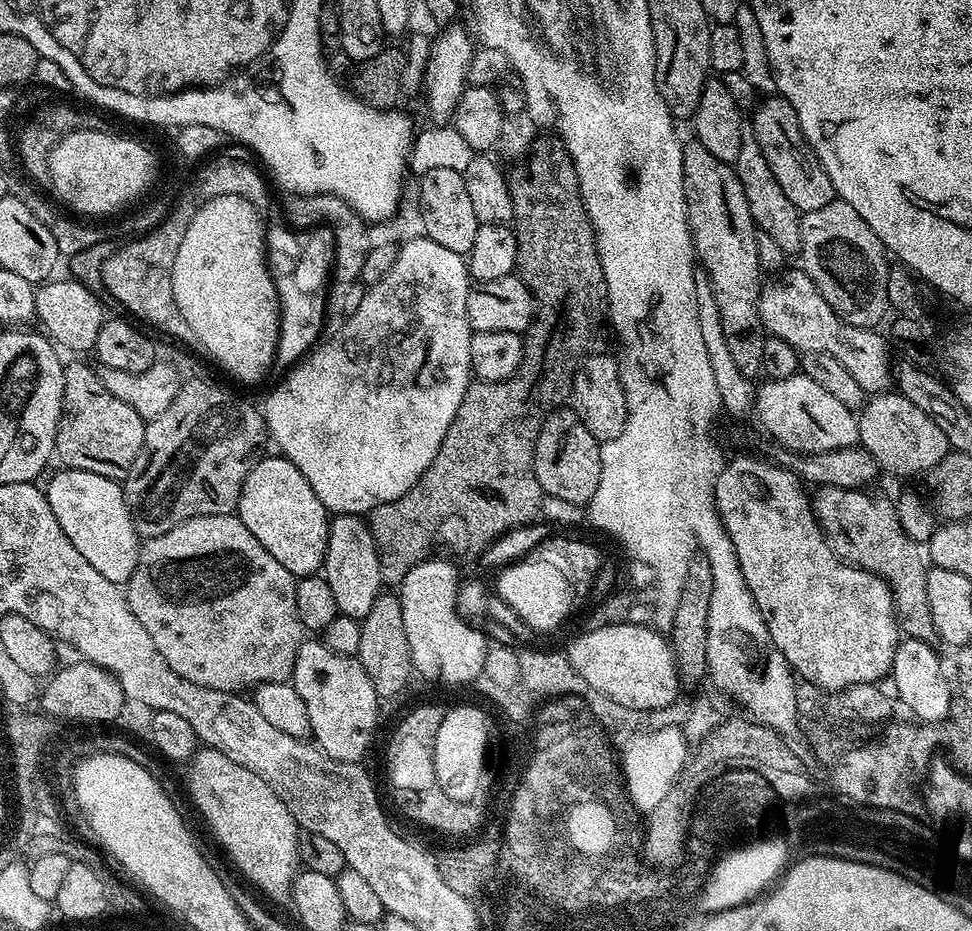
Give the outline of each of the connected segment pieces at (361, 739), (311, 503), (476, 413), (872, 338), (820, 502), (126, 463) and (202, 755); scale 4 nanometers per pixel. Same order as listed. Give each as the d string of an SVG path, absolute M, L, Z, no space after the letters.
M316 638L305 639L298 650L290 683L302 694L310 714L312 736L320 751L331 760L347 764L363 761L369 753L365 749L373 722L373 696L370 678L351 656L339 656Z
M265 455L250 474L246 474L238 515L246 530L250 530L250 534L254 534L254 538L258 538L258 542L262 542L262 546L266 546L266 550L270 550L293 576L310 576L324 567L330 513L302 478L302 470L298 470L294 462L285 460L283 455L275 455Z
M504 380L469 383L462 406L458 406L458 414L454 414L454 422L450 422L450 430L446 430L446 438L442 438L442 446L422 478L394 502L379 504L367 513L366 523L380 555L380 575L389 580L405 577L414 566L437 554L479 557L504 533L532 524L539 517L540 500L545 499L534 474L535 449L536 440L528 440L528 432L520 428L514 384Z
M802 270L785 278L773 288L765 287L760 293L760 317L769 333L782 338L789 349L797 348L800 354L821 352L838 358L846 370L850 370L854 382L862 386L866 394L889 391L894 384L894 364L888 361L890 344L879 336L879 331L850 326L834 314L834 310L822 298L814 282Z
M825 487L817 492L814 511L833 552L841 560L881 576L892 590L892 603L896 606L901 633L935 645L938 637L934 630L934 617L930 615L930 602L926 602L926 560L916 541L902 530L895 503L891 499L875 500L864 490Z
M72 358L64 364L64 393L62 410L56 431L55 455L60 464L74 470L86 470L90 474L102 474L102 478L122 482L130 474L134 462L144 445L145 420L126 402L114 398L98 378L95 367L83 364L83 359Z
M201 747L190 761L188 792L220 839L228 856L256 888L261 888L276 904L287 905L292 899L292 885L301 871L300 841L302 829L277 792L270 790L258 774L230 762L226 754Z

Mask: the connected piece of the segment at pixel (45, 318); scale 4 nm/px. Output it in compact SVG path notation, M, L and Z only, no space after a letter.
M71 278L56 279L49 279L36 288L36 320L41 324L39 327L61 349L69 348L72 354L91 353L98 342L98 330L102 330L106 319L104 304L96 297L99 295L93 289L82 286L82 282Z

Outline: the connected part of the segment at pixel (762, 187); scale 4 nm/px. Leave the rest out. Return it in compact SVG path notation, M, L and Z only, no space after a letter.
M744 126L741 130L741 146L734 167L738 182L746 194L752 221L756 223L757 229L770 234L770 238L784 253L799 253L802 213L792 205L790 198L786 198L786 194L782 194L782 186L778 186L778 178L774 178L774 174L762 154L762 146L758 146L758 142L754 138L754 130L750 126Z

